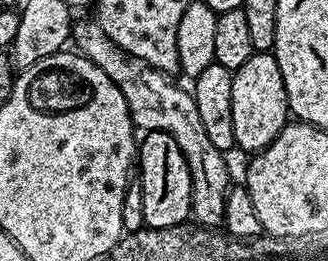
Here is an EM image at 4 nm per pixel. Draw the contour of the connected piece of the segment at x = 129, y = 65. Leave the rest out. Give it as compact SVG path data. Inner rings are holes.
M94 20L76 21L71 27L71 38L73 46L75 42L74 49L93 60L93 64L97 64L97 68L101 68L101 72L105 72L105 76L109 76L109 80L113 80L121 88L129 106L131 121L140 131L163 131L176 140L177 148L181 148L181 156L185 156L185 164L189 164L191 218L201 226L222 227L226 216L226 198L233 179L231 170L223 159L226 158L224 151L214 146L206 135L194 95L188 89L186 91L173 83L175 81L170 75L146 67L141 59L113 44L113 40L105 36L105 32Z

